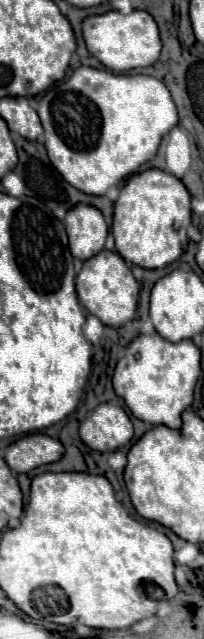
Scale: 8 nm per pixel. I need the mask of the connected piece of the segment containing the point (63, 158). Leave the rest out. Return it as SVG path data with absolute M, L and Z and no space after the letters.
M80 66L66 82L58 82L44 92L38 104L38 116L44 126L46 150L54 168L74 188L102 196L110 186L134 174L144 162L154 158L160 140L178 124L178 112L168 88L154 76L144 74L116 74L110 70L96 70Z

